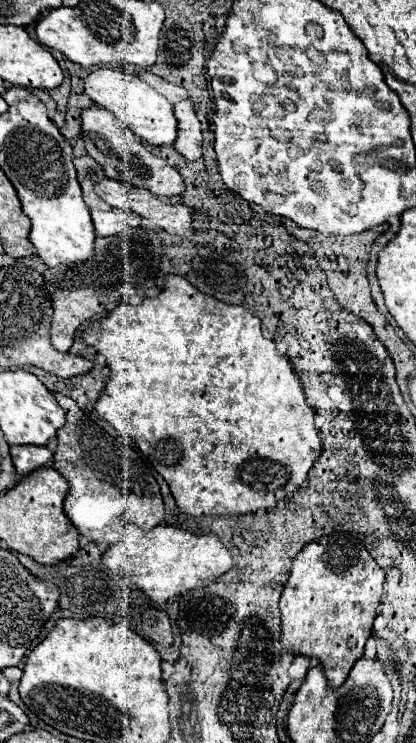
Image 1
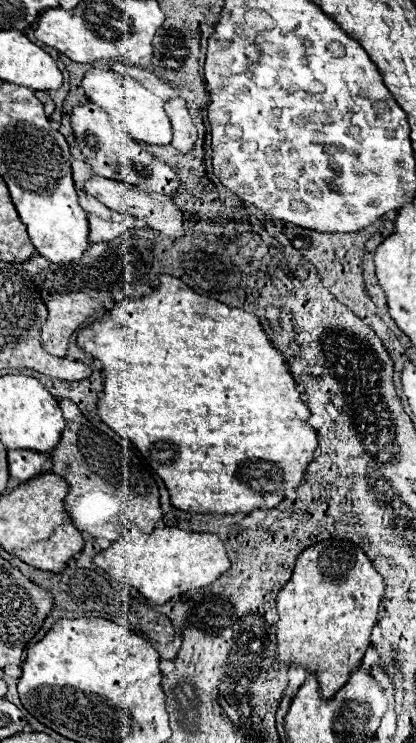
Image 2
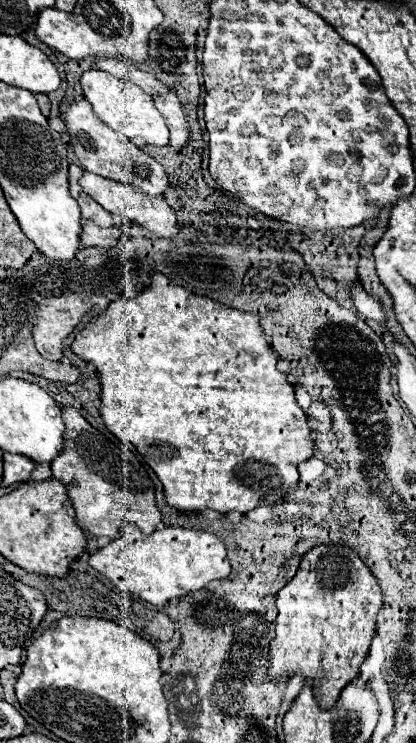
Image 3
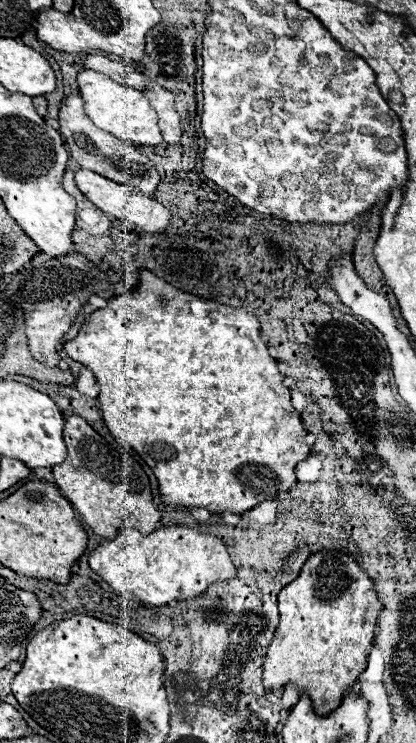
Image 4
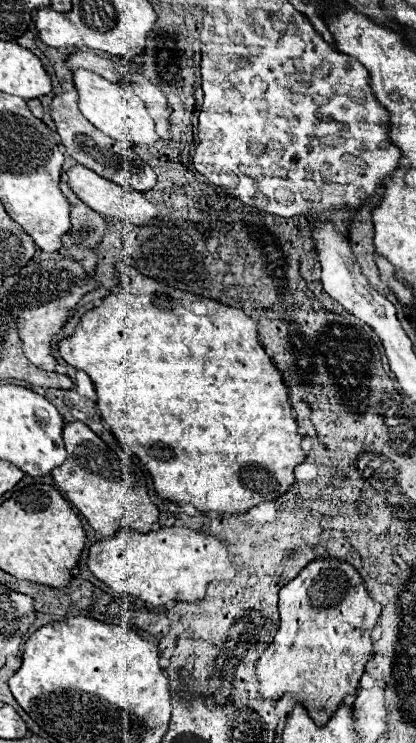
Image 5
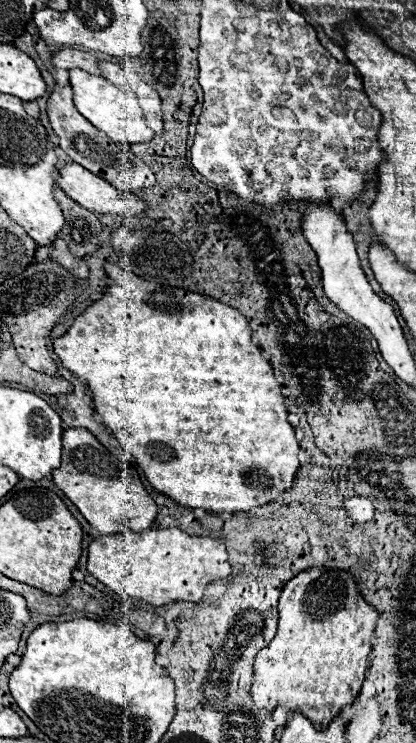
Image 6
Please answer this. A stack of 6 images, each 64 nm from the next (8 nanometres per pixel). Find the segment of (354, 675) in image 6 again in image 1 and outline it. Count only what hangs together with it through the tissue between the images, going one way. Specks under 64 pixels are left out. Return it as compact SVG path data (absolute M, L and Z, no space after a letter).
M330 534L306 544L304 550L292 562L290 578L280 598L280 614L282 614L280 638L286 652L290 650L294 654L316 658L326 670L328 684L332 688L338 688L346 680L354 662L362 656L364 644L372 634L372 622L376 618L376 608L382 598L382 584L384 584L382 568L374 562L364 544L352 538L350 534Z

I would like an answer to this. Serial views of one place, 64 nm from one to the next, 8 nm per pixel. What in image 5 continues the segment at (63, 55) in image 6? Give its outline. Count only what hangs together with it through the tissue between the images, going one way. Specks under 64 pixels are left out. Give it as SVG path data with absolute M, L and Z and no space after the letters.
M76 52L72 54L68 60L66 60L66 66L76 70L76 68L86 68L86 70L92 70L100 76L106 76L106 80L112 80L112 82L120 82L120 76L116 74L116 68L114 68L114 62L98 56L98 54L90 54L90 52Z

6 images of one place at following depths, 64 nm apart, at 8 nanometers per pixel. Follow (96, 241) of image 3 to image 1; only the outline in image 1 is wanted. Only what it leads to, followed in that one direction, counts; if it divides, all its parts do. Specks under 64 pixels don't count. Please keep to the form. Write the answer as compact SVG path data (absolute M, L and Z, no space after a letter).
M112 208L112 210L92 210L92 220L96 236L114 236L124 232L128 226L136 226L140 218L134 212L122 212L120 208Z

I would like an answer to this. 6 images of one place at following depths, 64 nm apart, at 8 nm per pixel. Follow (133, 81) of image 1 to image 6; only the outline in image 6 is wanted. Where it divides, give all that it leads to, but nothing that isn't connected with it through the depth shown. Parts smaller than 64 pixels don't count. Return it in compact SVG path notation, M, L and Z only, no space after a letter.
M70 70L70 84L74 88L74 104L78 112L90 124L94 124L106 136L110 136L114 142L140 144L140 142L150 142L154 138L154 132L146 124L146 116L138 104L138 98L130 90L118 88L104 78L82 70Z

